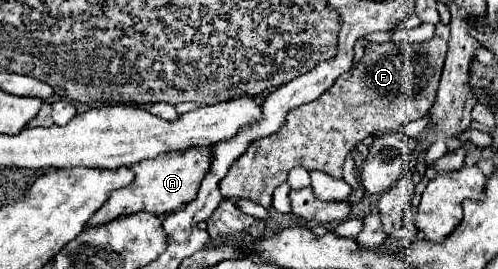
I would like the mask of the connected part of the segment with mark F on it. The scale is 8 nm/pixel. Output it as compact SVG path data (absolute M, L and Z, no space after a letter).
M436 24L436 36L422 44L370 44L362 60L338 76L334 86L318 100L290 110L286 124L278 132L250 144L220 182L222 196L246 198L270 208L274 188L286 182L288 170L294 166L306 170L318 168L334 178L342 178L342 166L352 146L360 144L366 136L390 132L422 118L434 104L448 50L448 36L450 28Z

